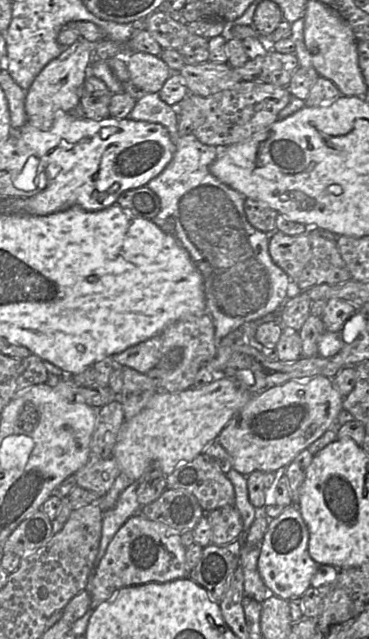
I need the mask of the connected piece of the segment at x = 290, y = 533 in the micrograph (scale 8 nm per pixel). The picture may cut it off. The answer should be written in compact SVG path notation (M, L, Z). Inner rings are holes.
M296 505L270 519L258 558L259 574L270 593L284 600L301 599L311 586L318 567L308 552L309 530Z

